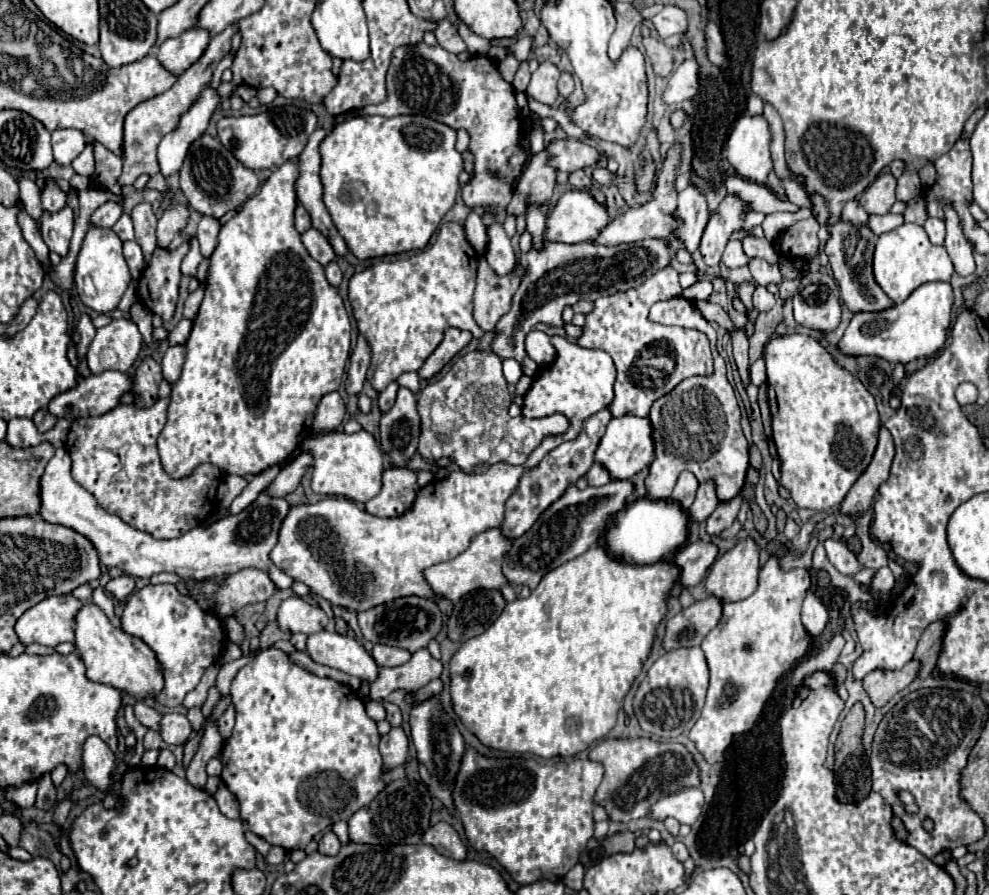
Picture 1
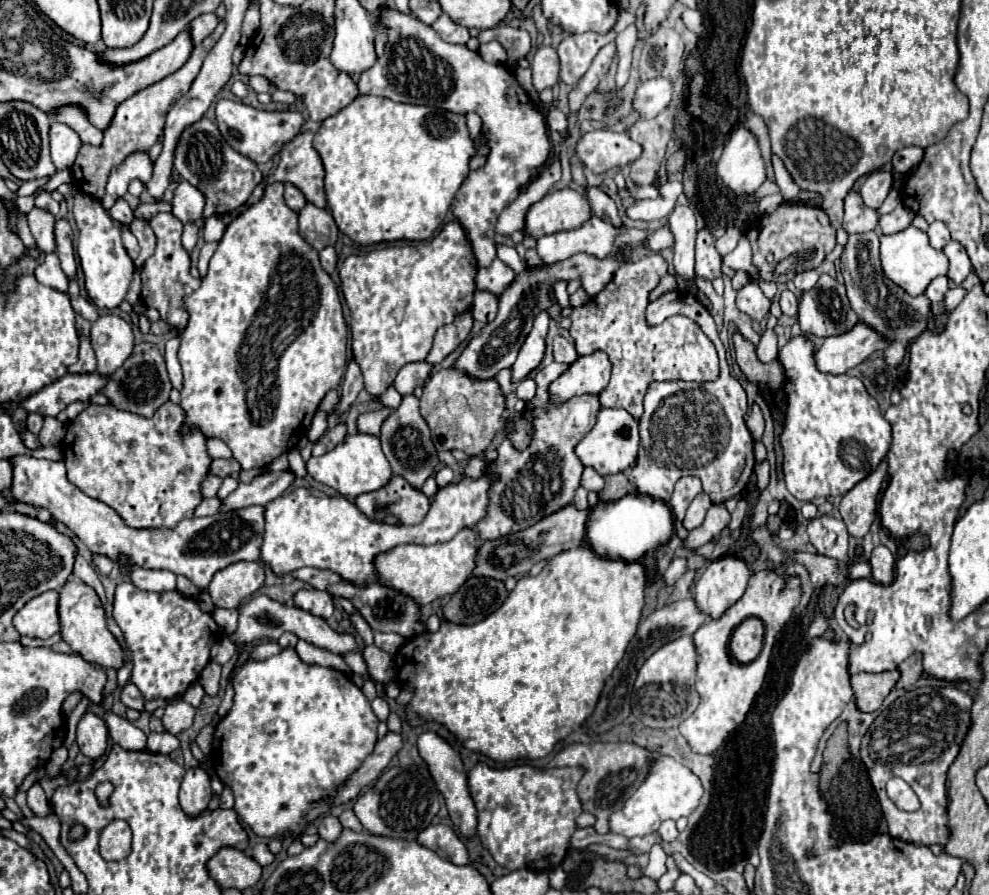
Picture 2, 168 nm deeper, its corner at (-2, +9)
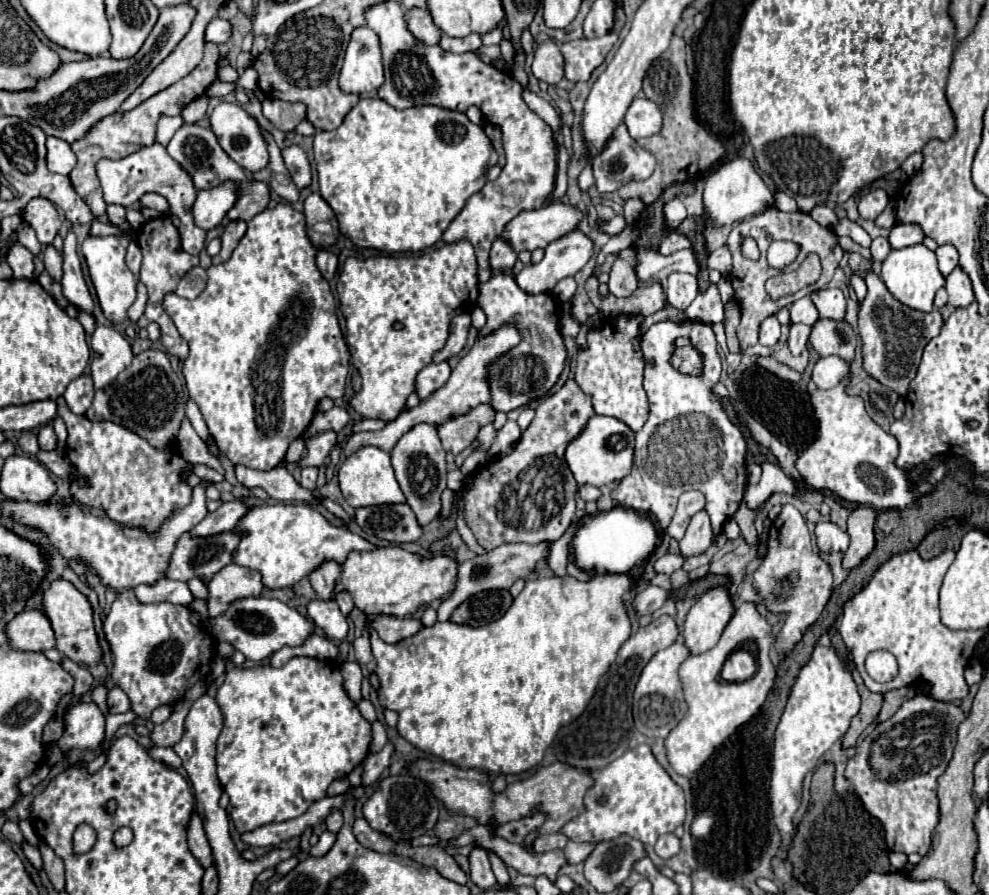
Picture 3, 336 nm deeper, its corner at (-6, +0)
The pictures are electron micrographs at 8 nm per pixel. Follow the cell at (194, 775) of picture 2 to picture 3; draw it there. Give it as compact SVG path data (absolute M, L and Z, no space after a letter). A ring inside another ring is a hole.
M197 813L193 815L193 819L189 823L189 851L201 863L201 867L207 869L207 867L213 865L211 847L209 847L207 835L203 833L203 821L201 821L201 817Z

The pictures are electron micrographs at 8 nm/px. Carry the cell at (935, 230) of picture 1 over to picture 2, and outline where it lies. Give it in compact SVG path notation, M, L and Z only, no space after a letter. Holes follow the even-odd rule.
M941 220L931 222L931 224L929 224L927 234L929 234L931 246L933 246L933 248L937 248L937 250L941 250L941 248L949 242L949 230L947 230L947 226L945 226Z

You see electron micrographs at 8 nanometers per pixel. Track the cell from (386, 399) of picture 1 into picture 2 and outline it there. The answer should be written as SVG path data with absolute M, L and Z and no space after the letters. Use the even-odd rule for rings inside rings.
M427 362L405 364L405 366L399 370L393 386L397 388L397 392L399 392L401 396L403 396L403 394L411 394L411 392L415 390L415 386L423 386L423 384L425 384L425 380L429 378L431 368L433 368L433 366L427 364Z

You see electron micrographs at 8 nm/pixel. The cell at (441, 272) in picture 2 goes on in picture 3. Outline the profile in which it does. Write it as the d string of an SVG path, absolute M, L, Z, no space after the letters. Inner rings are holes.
M457 241L443 245L421 255L373 255L369 259L349 257L337 279L339 309L345 317L347 345L351 351L351 361L359 369L363 385L361 391L353 393L349 405L367 419L393 421L407 397L415 391L417 373L433 361L433 355L445 345L449 337L449 323L457 313L469 313L477 305L477 259L473 245L469 241ZM399 321L405 329L395 331L393 323Z

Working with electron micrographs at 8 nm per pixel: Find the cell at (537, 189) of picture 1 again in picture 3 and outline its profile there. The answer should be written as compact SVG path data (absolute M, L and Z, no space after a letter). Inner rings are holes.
M495 241L489 253L489 265L493 271L511 271L517 261L517 253L505 241Z

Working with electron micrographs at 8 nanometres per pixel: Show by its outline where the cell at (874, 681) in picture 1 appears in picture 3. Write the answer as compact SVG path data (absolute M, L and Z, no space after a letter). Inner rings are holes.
M850 653L849 663L852 668L851 673L853 679L855 679L855 685L857 685L857 691L859 691L859 697L861 697L861 711L859 711L859 715L853 717L851 727L849 727L845 735L843 735L843 749L855 747L859 735L861 735L861 733L875 721L875 717L879 715L879 709L881 709L881 703L883 703L883 695L867 693L867 689L865 689L865 685L863 685L863 679L861 679L853 661L853 656Z

